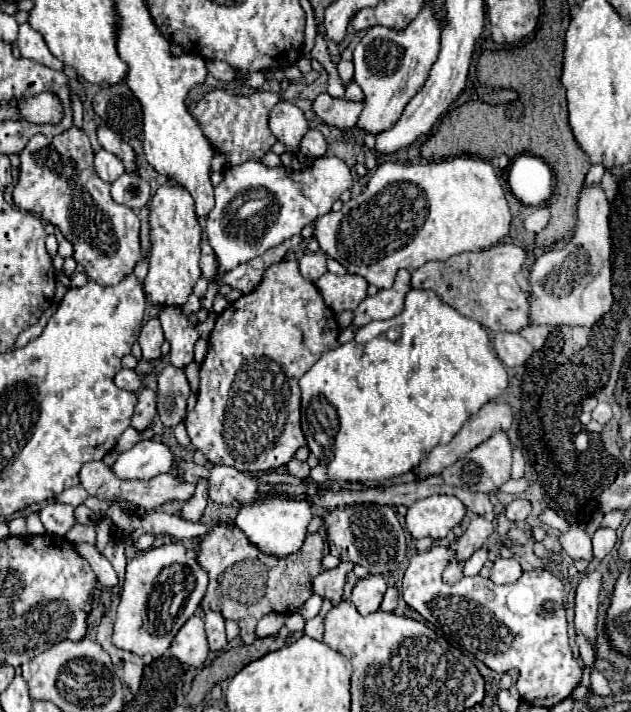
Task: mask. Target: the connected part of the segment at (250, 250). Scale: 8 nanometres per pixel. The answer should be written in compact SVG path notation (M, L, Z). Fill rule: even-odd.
M327 156L317 158L303 172L293 170L291 176L287 174L285 166L265 168L257 160L227 168L223 182L215 186L215 208L209 212L205 228L211 248L217 256L217 272L213 282L219 282L241 262L253 260L283 240L301 234L307 224L331 210L333 200L339 198L343 190L351 188L351 180L353 178L347 164L339 158ZM251 198L261 200L261 206L265 208L247 220L239 220L237 210L245 204L245 200Z

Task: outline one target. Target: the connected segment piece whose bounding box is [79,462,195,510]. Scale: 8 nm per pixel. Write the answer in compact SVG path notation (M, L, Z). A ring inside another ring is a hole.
M87 462L81 468L79 478L81 478L81 486L87 490L89 496L95 496L99 500L125 500L125 502L131 502L145 510L153 510L153 508L157 508L165 502L173 502L173 500L187 500L195 492L193 484L177 480L171 474L161 474L151 480L123 480L123 478L117 478L115 472L109 466L105 466L103 462Z

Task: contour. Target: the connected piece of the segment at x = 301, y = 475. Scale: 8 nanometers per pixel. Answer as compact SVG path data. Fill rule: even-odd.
M293 458L289 464L287 464L287 472L299 480L307 480L309 478L309 466L307 462L301 462L297 458Z

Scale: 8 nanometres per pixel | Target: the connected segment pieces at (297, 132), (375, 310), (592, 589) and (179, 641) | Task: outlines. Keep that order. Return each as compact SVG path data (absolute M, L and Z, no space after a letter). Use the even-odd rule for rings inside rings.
M281 100L273 106L269 114L269 128L273 136L285 144L285 152L295 156L299 152L299 142L309 130L303 112L289 100Z
M399 270L395 284L389 290L379 290L375 296L367 296L357 308L353 316L353 326L361 328L373 320L389 320L397 314L403 312L403 298L407 290L411 288L409 284L411 272L409 270Z
M599 572L585 574L581 584L577 586L577 596L575 596L575 630L577 630L577 634L585 636L593 648L595 648L595 640L597 640L599 586L601 586Z
M191 616L179 630L171 644L171 654L187 666L201 668L205 664L209 656L209 644L205 638L203 620L199 616Z

